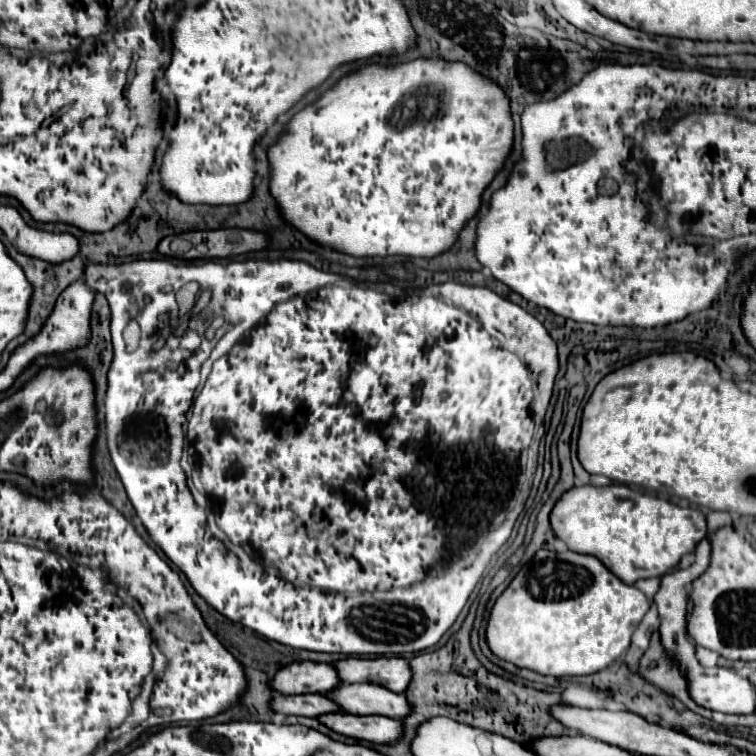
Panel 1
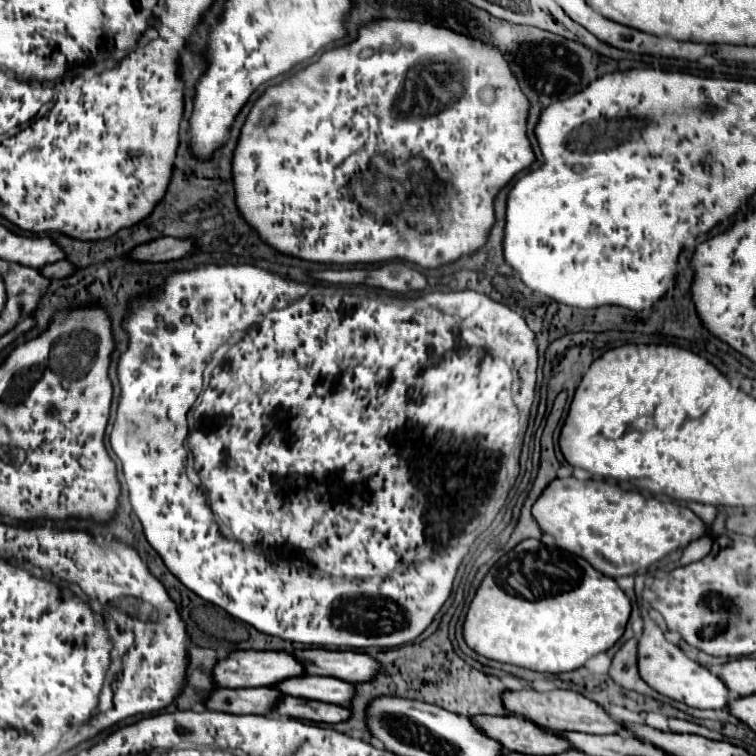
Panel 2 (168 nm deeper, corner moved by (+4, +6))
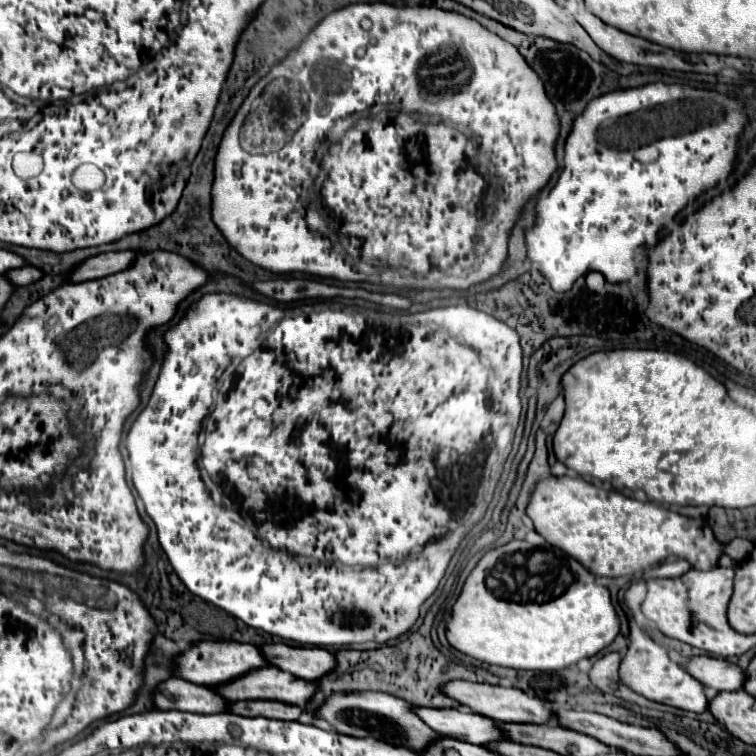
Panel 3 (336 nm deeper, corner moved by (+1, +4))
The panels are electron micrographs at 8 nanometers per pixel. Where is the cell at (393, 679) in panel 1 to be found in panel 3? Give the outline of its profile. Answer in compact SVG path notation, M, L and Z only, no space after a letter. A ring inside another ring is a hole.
M270 643L262 645L260 653L274 667L306 681L320 679L328 671L332 671L334 655L322 647L292 647L286 643Z

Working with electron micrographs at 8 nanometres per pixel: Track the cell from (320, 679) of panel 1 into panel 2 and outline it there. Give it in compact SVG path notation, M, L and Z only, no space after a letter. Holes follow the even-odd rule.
M237 651L229 659L219 661L215 667L215 681L219 687L239 689L239 687L273 687L289 677L305 675L305 667L287 651Z

